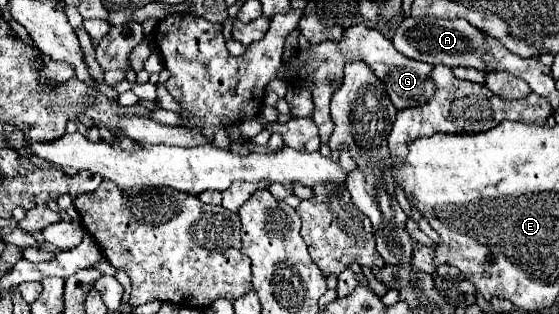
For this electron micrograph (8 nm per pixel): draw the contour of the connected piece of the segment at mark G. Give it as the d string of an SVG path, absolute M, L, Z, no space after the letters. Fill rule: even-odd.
M355 25L349 27L343 33L341 41L323 41L319 45L311 45L307 51L299 51L299 55L285 65L285 75L287 79L291 77L293 81L299 81L303 87L307 87L313 95L313 103L315 103L315 113L313 113L313 121L319 128L321 141L325 144L329 142L329 137L334 129L331 115L329 115L329 101L335 89L335 81L343 81L343 65L345 61L365 61L373 73L377 77L381 77L393 105L397 109L409 109L409 107L417 107L427 103L433 93L435 93L435 85L429 77L429 73L433 71L433 65L429 63L421 63L421 61L413 61L405 55L401 55L393 43L381 35L375 29L369 29L365 25Z

